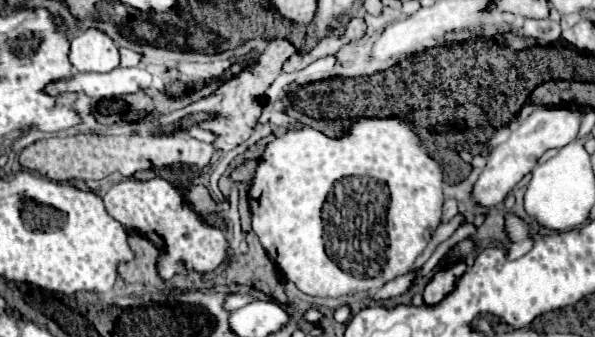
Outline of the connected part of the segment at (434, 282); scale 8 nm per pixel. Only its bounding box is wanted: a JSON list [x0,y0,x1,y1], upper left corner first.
[424,262,466,306]

